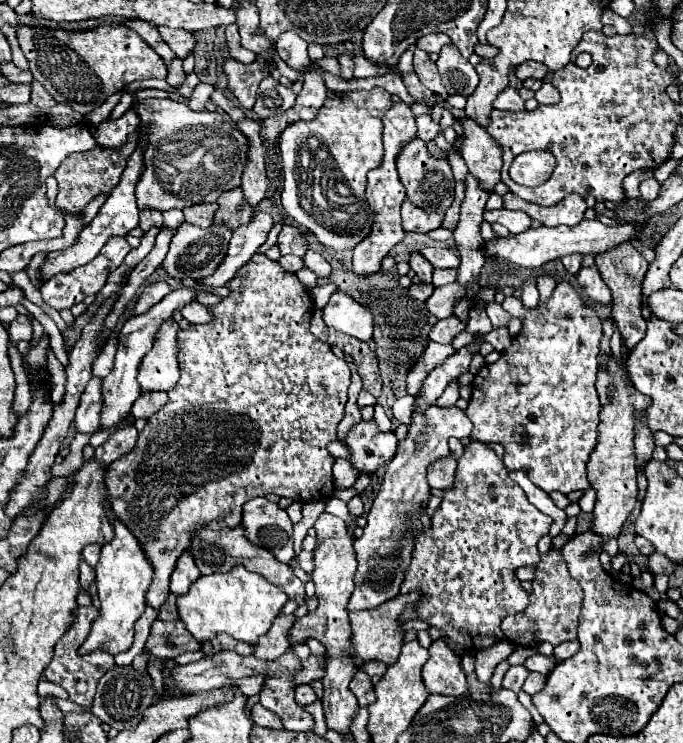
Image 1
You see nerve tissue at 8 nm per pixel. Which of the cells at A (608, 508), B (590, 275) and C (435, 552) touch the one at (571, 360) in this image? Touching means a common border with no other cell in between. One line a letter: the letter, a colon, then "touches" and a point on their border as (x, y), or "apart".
A: touches (598, 428)
B: touches (583, 294)
C: touches (482, 442)

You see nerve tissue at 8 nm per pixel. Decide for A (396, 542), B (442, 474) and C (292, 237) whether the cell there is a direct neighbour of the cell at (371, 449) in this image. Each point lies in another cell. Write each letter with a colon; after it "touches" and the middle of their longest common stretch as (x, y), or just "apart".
A: touches (394, 455)
B: apart
C: apart

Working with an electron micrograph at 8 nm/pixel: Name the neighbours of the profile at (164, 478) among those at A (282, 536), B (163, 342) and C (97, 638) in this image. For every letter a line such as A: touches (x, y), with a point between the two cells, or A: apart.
A: touches (248, 501)
B: touches (176, 362)
C: touches (144, 556)

